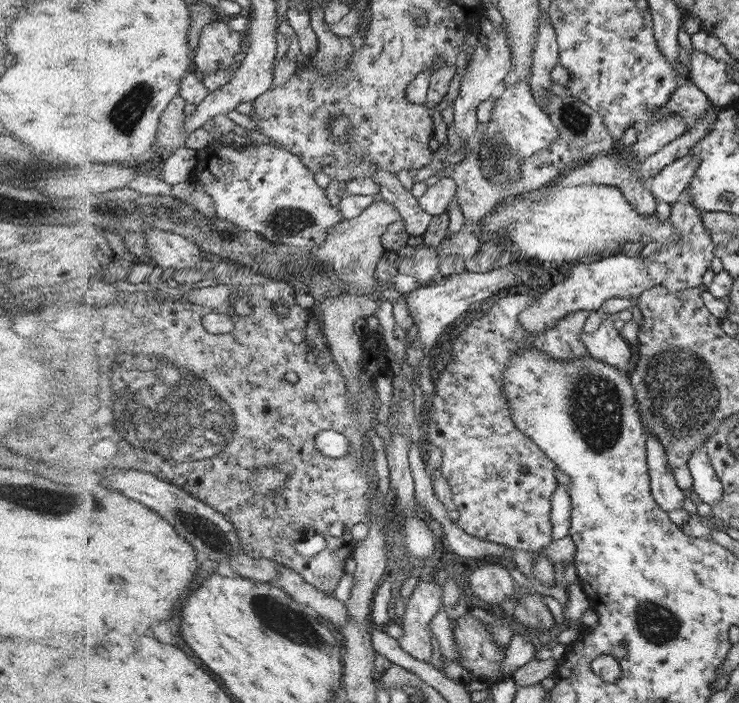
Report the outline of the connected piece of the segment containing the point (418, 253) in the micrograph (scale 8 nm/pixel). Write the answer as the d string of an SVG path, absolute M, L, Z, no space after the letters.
M406 244L397 253L399 274L412 276L423 283L431 283L436 276L440 275L441 260L434 250L428 250L427 247L419 249Z

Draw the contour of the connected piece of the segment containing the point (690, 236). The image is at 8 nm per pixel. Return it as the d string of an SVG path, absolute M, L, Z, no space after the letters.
M678 200L671 205L671 215L667 223L672 226L676 241L662 245L656 254L647 258L641 255L628 257L620 252L609 257L575 263L570 276L558 283L555 282L550 290L537 296L536 301L521 312L521 325L529 331L549 329L571 312L599 312L601 305L610 298L636 301L646 290L656 286L664 286L670 291L701 288L702 277L711 268L712 259L716 256L712 237L702 223L701 214L694 204Z

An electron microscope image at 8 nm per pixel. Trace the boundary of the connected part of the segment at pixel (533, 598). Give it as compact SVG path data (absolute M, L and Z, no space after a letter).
M526 592L514 607L511 608L516 622L524 624L529 630L548 630L554 625L554 617L544 604L544 600L535 594Z

